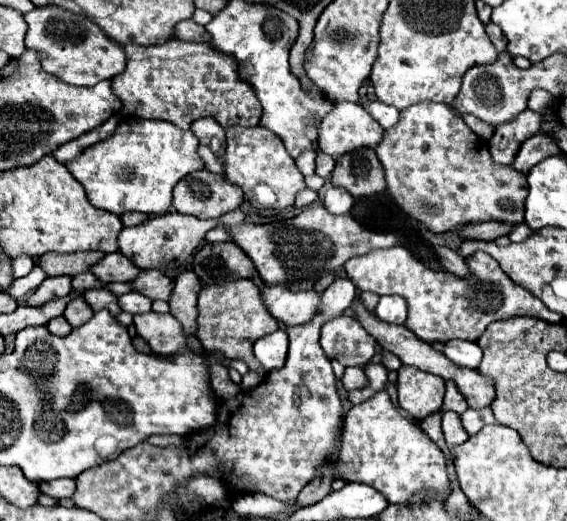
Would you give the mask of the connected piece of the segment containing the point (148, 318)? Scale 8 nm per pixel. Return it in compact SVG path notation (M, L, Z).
M142 313L134 315L134 325L138 335L152 347L158 355L172 355L186 347L186 337L182 333L182 325L170 313Z

